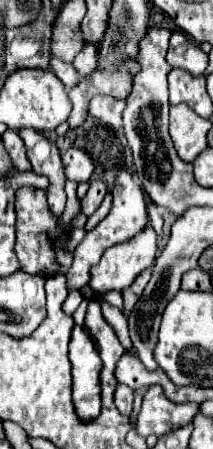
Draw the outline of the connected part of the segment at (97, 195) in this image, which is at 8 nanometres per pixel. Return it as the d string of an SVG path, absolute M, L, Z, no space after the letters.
M93 179L89 183L91 183L91 187L89 187L87 195L81 199L81 213L87 217L95 213L95 209L101 205L101 201L107 193L107 185L101 179Z

